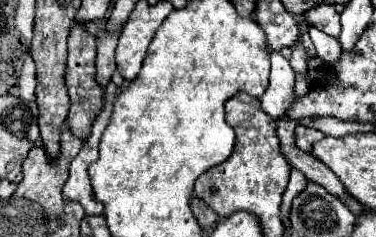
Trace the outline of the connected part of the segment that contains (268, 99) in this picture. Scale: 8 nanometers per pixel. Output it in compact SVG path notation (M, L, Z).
M271 51L271 81L265 95L261 97L261 107L271 119L287 113L287 107L295 97L293 83L295 71L291 69L289 61L279 51Z

